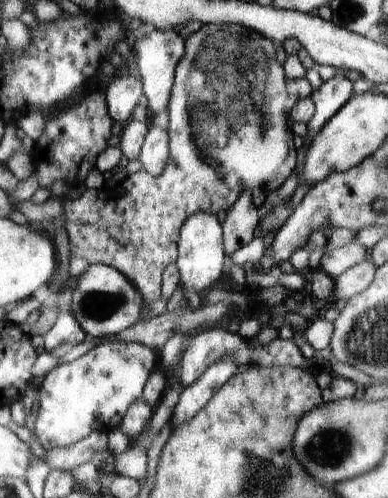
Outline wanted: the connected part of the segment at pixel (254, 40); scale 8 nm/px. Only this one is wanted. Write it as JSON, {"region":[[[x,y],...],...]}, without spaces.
{"region":[[[203,24],[199,31],[191,33],[185,39],[185,55],[180,59],[179,65],[176,67],[176,79],[172,85],[171,97],[168,101],[169,110],[169,131],[170,137],[170,159],[167,169],[163,170],[161,174],[151,176],[145,170],[140,170],[132,175],[128,175],[125,181],[119,186],[118,191],[113,190],[108,197],[101,190],[95,188],[87,188],[84,194],[77,198],[64,199],[63,219],[65,219],[65,229],[68,231],[70,241],[70,256],[69,256],[69,273],[71,277],[81,277],[84,271],[93,264],[105,264],[109,267],[116,268],[117,271],[122,272],[135,286],[140,290],[141,295],[144,296],[145,305],[154,302],[161,296],[161,273],[165,271],[167,265],[175,263],[177,259],[177,239],[179,237],[179,229],[182,229],[184,223],[193,214],[198,212],[207,212],[210,214],[217,214],[219,211],[229,211],[239,201],[241,194],[244,193],[245,188],[251,188],[253,197],[257,207],[260,207],[264,201],[263,188],[266,184],[271,191],[277,192],[277,187],[280,187],[283,182],[289,177],[293,169],[291,165],[291,155],[289,154],[289,147],[291,143],[299,145],[301,142],[301,129],[290,119],[290,109],[299,101],[313,93],[312,86],[306,77],[295,79],[291,81],[287,79],[284,72],[284,66],[279,65],[275,54],[275,44],[273,40],[267,39],[267,36],[258,34],[257,31],[239,26],[237,24]]]}

